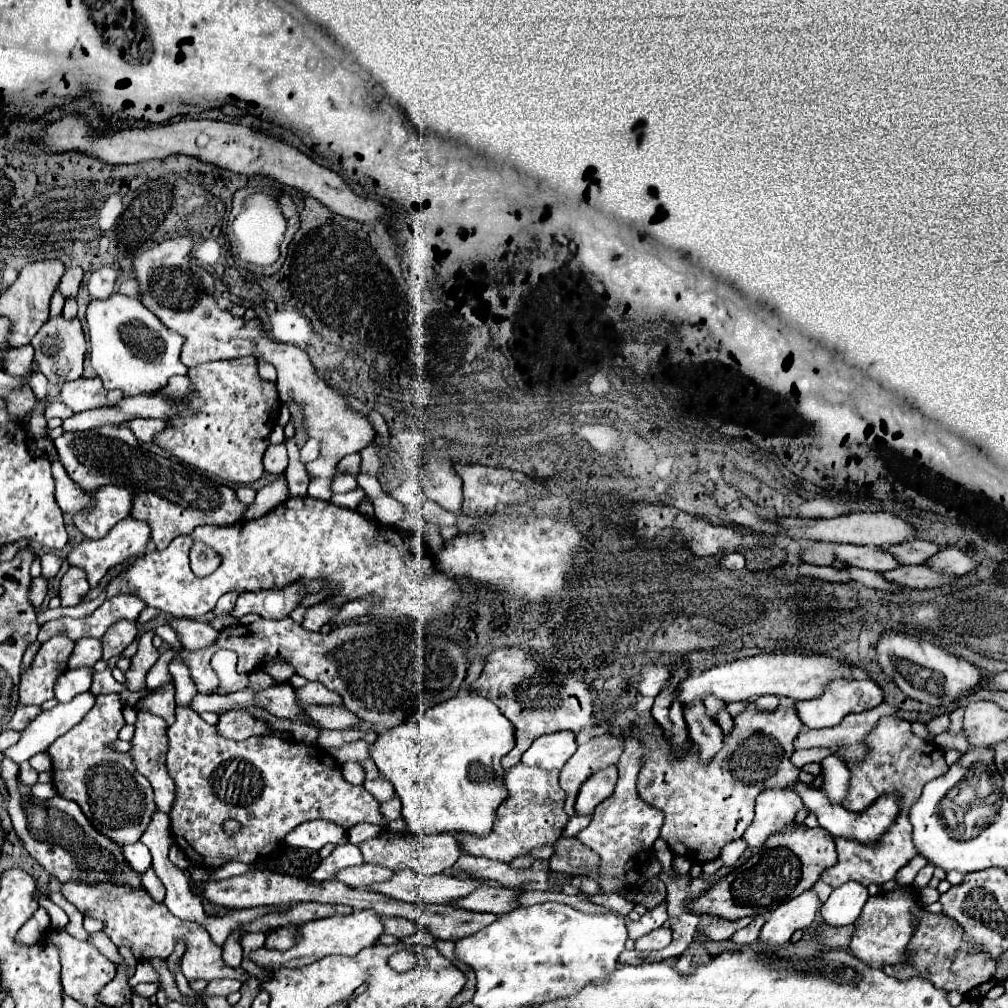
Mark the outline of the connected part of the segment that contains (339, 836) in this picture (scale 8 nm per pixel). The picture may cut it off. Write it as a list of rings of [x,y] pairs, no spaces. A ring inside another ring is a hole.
[[[324,819],[306,821],[286,835],[286,843],[290,847],[312,849],[312,851],[320,851],[328,843],[342,845],[346,841],[348,841],[348,837],[344,833],[344,829],[340,829],[332,821],[324,821]]]

